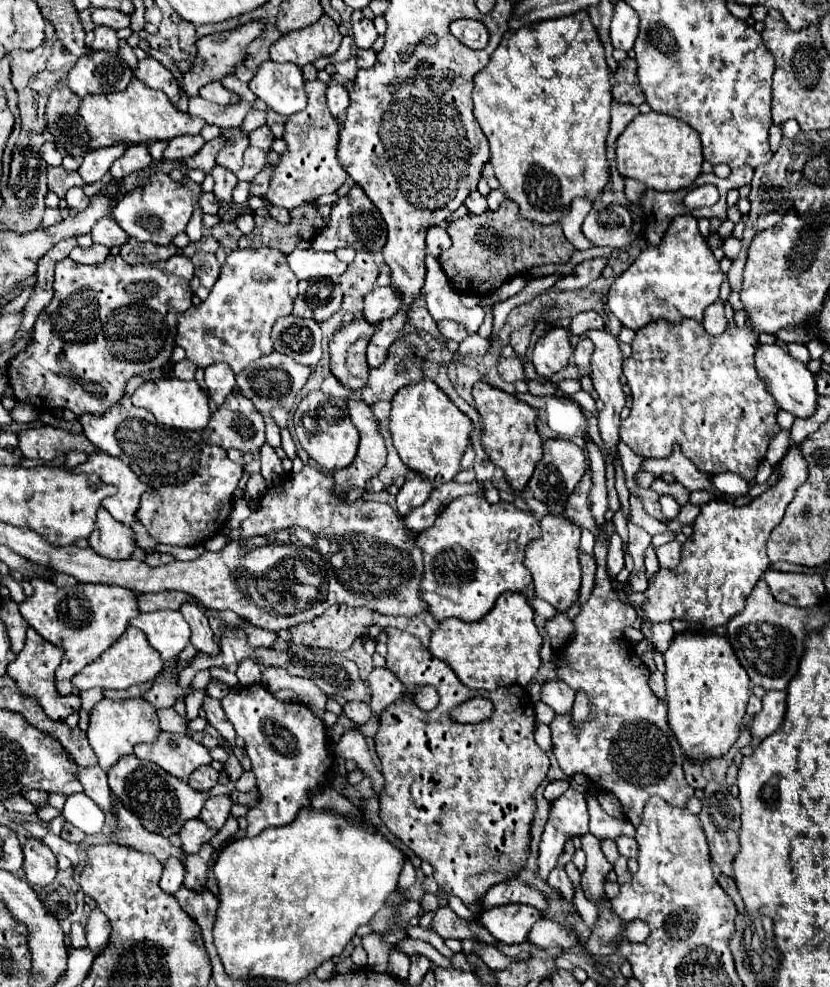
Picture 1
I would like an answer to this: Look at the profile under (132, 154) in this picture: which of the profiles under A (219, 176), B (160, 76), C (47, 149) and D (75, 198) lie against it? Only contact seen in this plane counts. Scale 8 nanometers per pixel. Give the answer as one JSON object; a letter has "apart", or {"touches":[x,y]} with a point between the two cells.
{"A":"apart","B":"apart","C":"apart","D":"apart"}

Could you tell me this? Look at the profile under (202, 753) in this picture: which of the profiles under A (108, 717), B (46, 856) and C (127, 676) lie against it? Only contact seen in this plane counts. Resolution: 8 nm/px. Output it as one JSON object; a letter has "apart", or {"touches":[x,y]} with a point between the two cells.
{"A":{"touches":[146,742]},"B":"apart","C":"apart"}

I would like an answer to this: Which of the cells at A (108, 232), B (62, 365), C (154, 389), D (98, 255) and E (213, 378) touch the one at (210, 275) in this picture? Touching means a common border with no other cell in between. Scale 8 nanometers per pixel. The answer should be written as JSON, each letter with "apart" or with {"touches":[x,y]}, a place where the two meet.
{"A":"apart","B":{"touches":[193,266]},"C":"apart","D":"apart","E":"apart"}

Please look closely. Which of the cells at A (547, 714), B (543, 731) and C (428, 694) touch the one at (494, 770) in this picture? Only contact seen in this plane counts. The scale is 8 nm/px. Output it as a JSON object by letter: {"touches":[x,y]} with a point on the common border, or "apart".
{"A":{"touches":[535,714]},"B":{"touches":[535,740]},"C":{"touches":[420,706]}}

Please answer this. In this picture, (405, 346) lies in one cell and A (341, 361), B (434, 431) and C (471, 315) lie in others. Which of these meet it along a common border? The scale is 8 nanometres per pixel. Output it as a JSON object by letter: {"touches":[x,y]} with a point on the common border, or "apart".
{"A":{"touches":[367,379]},"B":{"touches":[405,386]},"C":"apart"}

